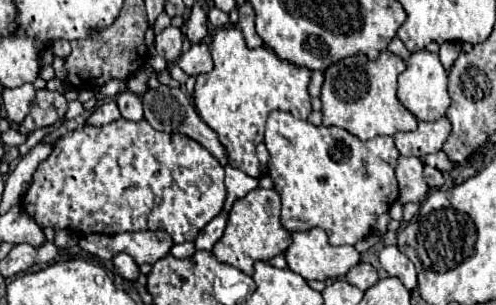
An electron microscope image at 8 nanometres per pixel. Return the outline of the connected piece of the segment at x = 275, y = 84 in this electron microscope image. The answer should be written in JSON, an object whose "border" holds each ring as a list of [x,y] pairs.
{"border":[[[229,25],[215,33],[211,57],[215,61],[215,69],[199,75],[195,83],[197,113],[217,133],[227,151],[229,165],[251,177],[261,177],[255,147],[263,143],[267,115],[275,109],[283,109],[299,119],[307,119],[311,113],[311,97],[307,91],[311,71],[277,57],[275,51],[267,47],[249,49],[237,25]]]}

